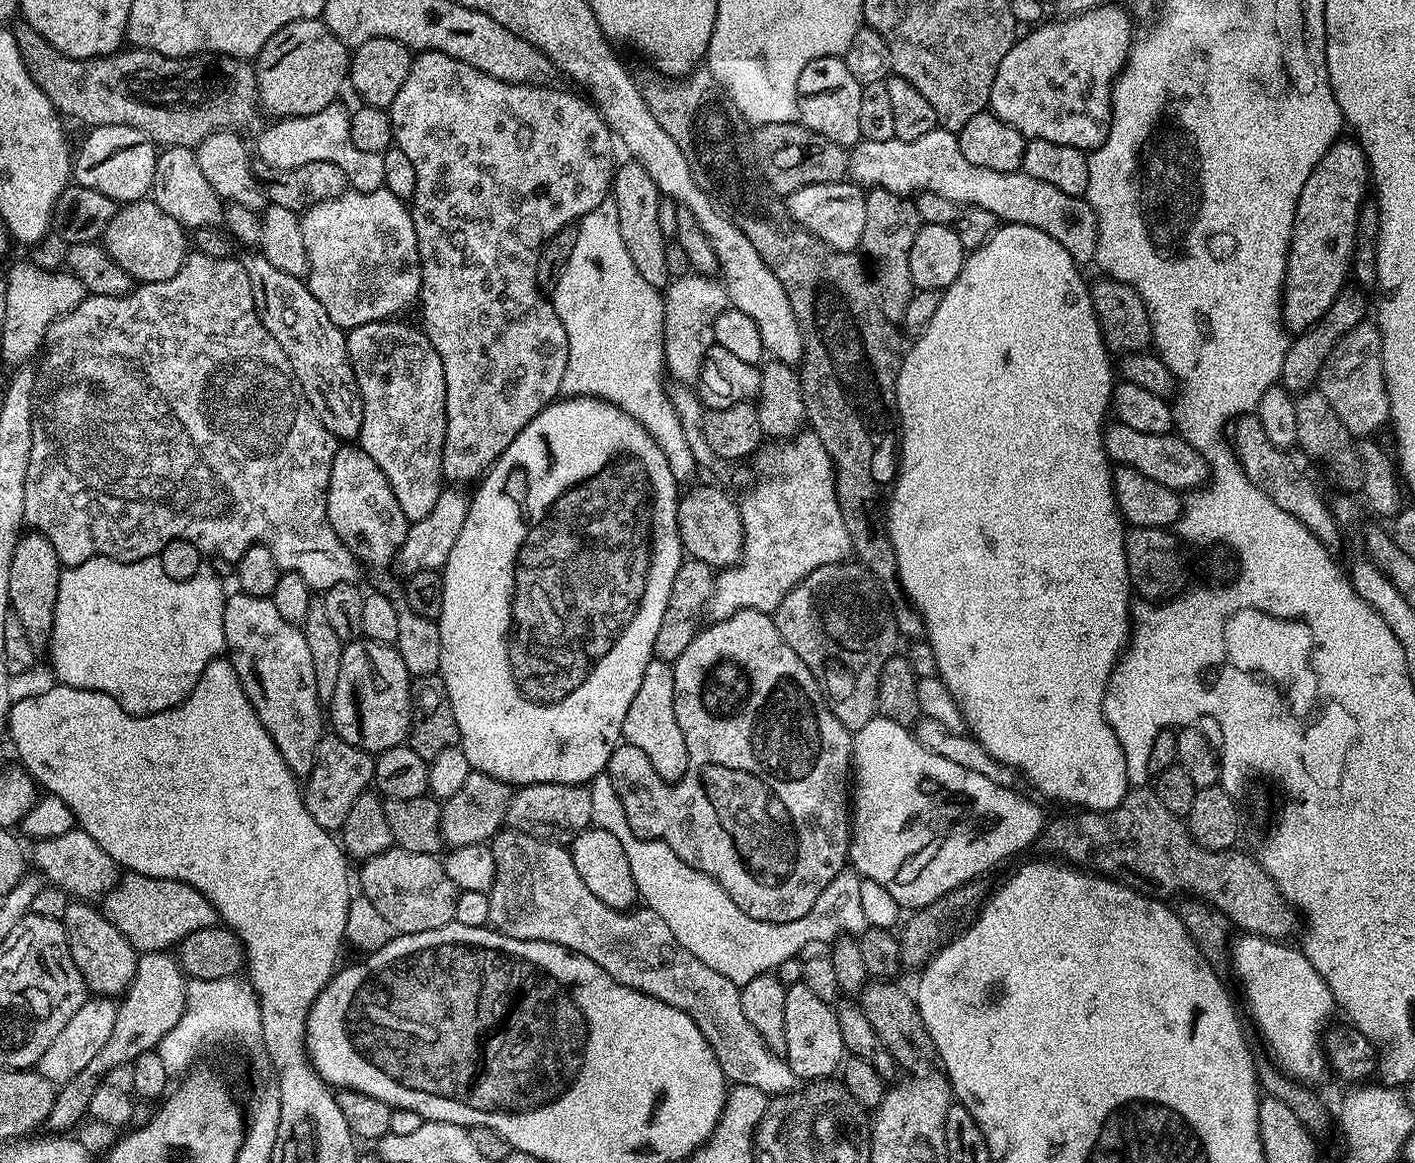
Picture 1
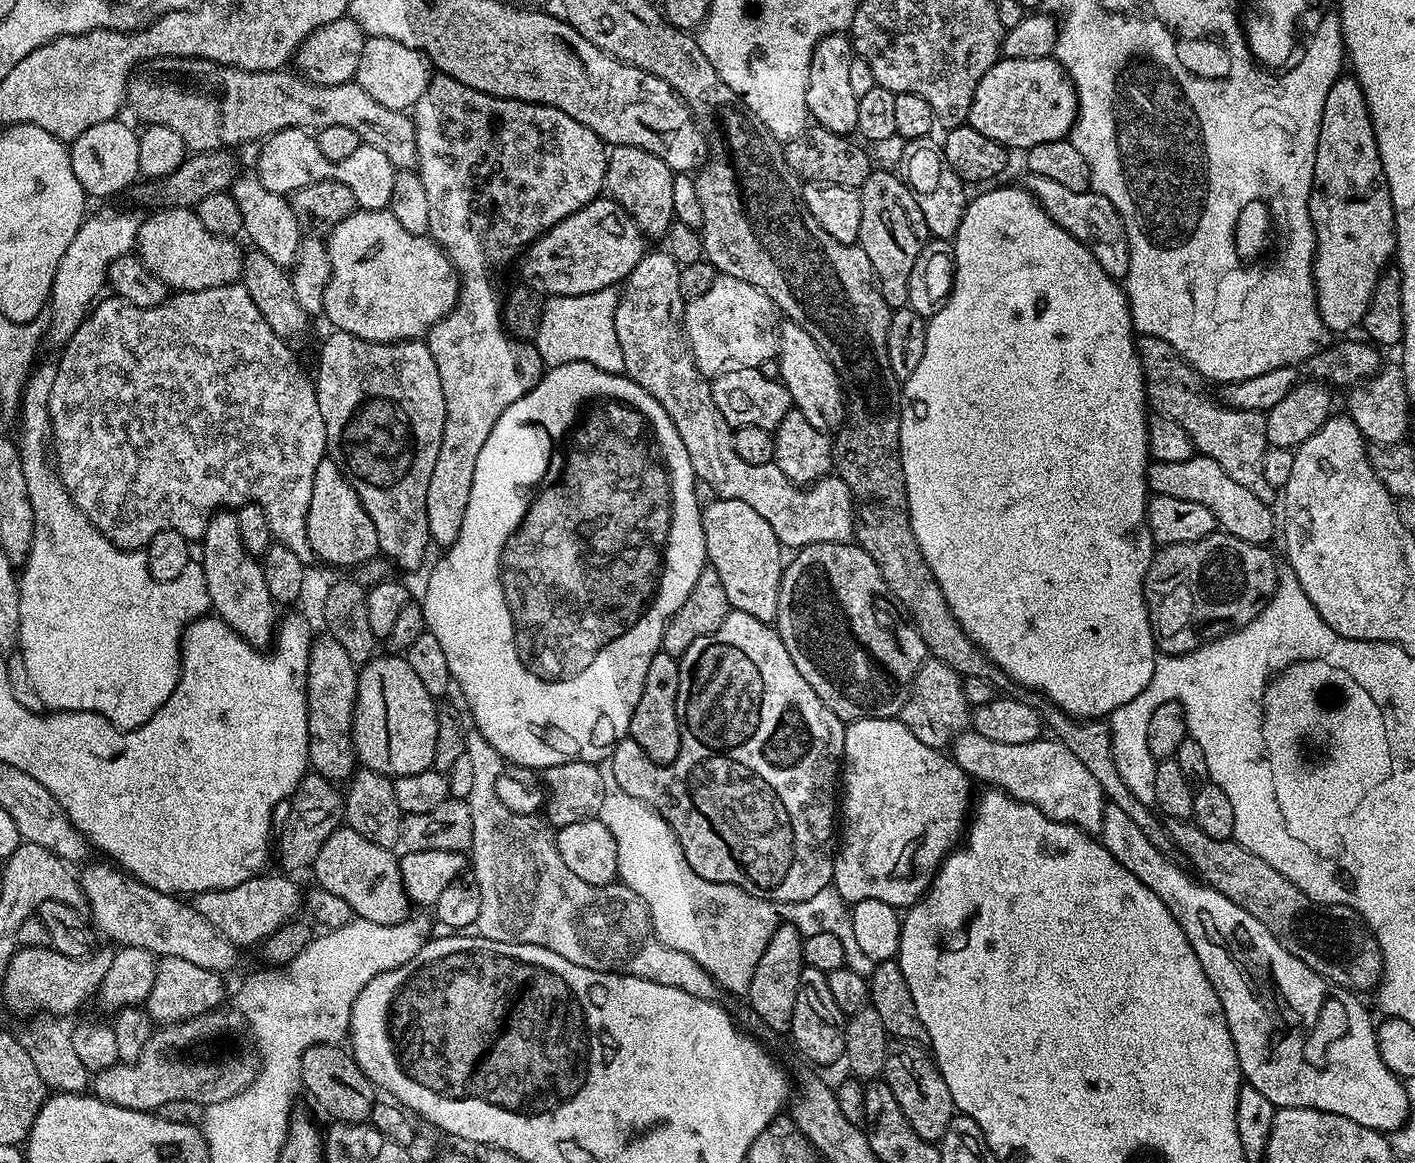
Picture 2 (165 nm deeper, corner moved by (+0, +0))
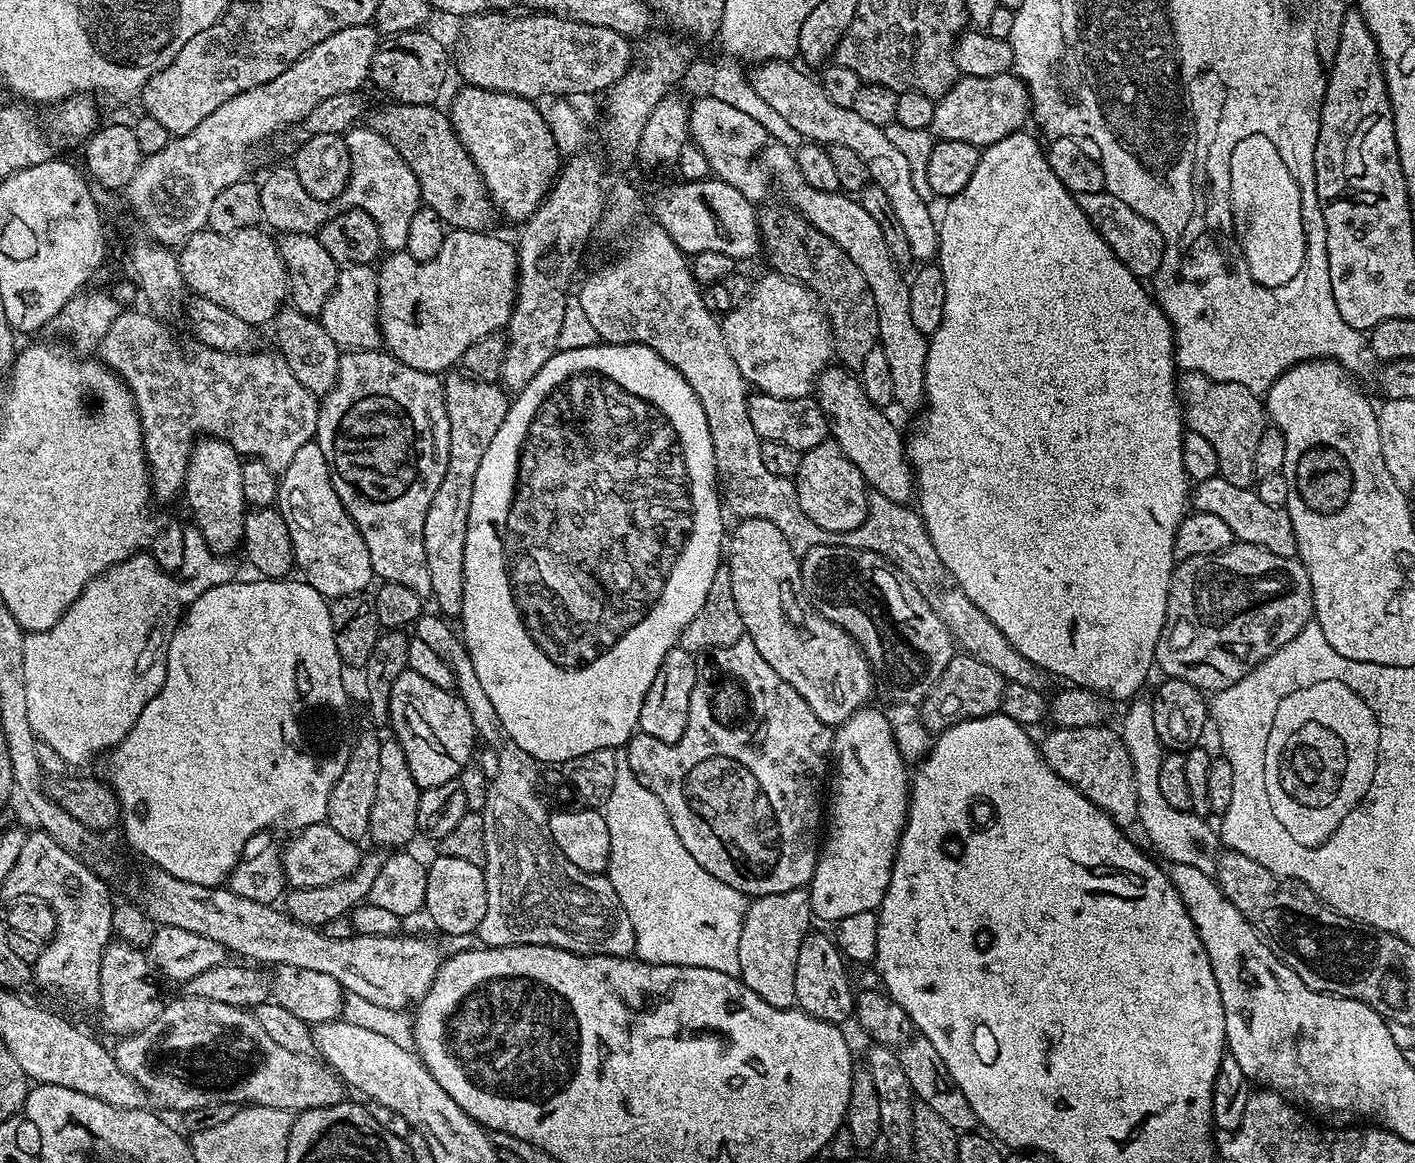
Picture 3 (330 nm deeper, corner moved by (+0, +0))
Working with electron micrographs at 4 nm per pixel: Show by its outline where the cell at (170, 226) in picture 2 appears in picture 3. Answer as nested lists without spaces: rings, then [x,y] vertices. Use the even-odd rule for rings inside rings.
[[[259,227],[243,228],[230,234],[218,234],[211,230],[201,230],[188,237],[178,252],[180,262],[180,273],[185,285],[195,295],[202,298],[210,298],[210,302],[218,302],[230,314],[238,314],[242,322],[253,326],[267,325],[275,320],[276,313],[289,299],[290,289],[288,287],[288,272],[284,268],[282,258],[276,249],[276,240],[268,237],[267,231],[260,232]]]

